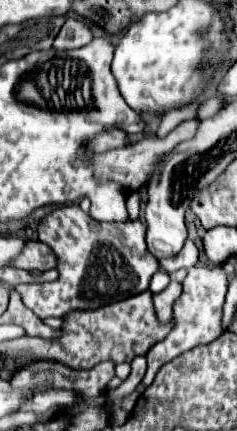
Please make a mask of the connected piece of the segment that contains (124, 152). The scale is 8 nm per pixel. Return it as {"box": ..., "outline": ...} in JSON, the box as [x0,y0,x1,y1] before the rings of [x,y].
{"box":[90,120,198,190],"outline":[[[186,120],[180,126],[176,126],[166,138],[146,136],[146,138],[142,138],[142,140],[138,140],[134,144],[126,144],[122,148],[114,148],[114,150],[108,150],[108,152],[102,152],[102,154],[90,154],[90,164],[94,168],[94,176],[100,182],[104,182],[104,180],[116,180],[124,188],[138,190],[138,188],[142,188],[148,182],[148,176],[152,174],[154,164],[158,162],[158,158],[164,152],[170,152],[176,144],[180,144],[184,140],[190,140],[196,134],[196,128],[198,128],[198,120]]]}

